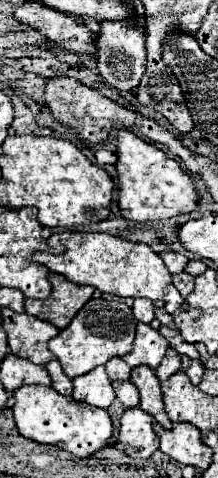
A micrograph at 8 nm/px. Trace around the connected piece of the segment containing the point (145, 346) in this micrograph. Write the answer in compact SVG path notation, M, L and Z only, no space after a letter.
M138 324L134 348L122 360L128 362L132 368L140 366L140 364L156 368L160 364L160 360L164 358L166 350L168 350L168 342L164 336L160 336L158 330L150 328L148 324Z

